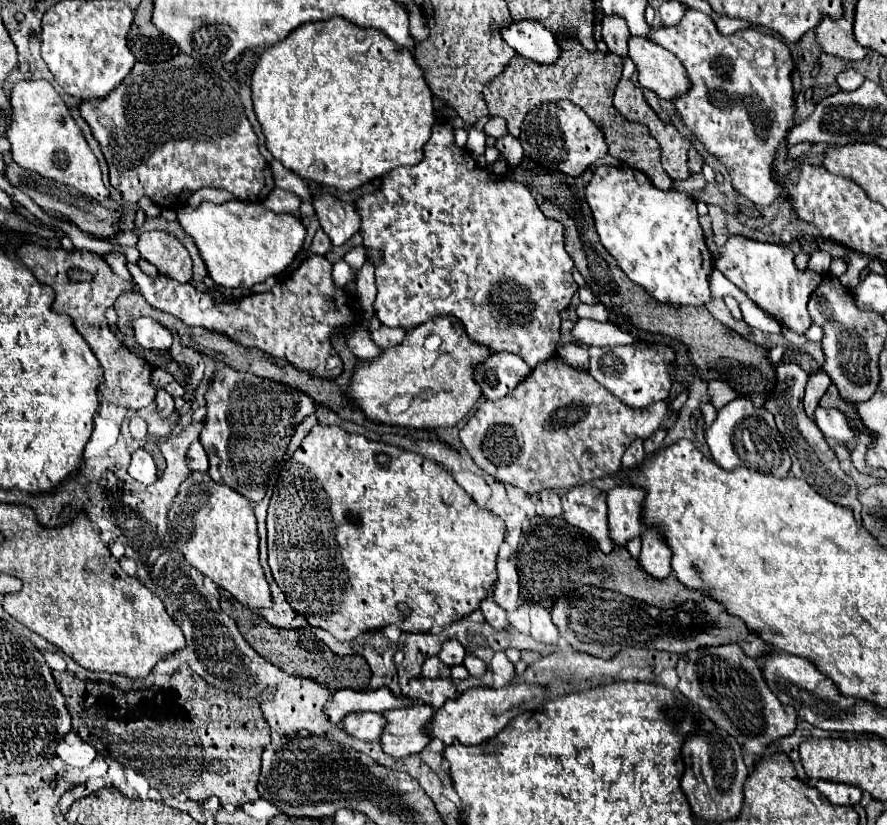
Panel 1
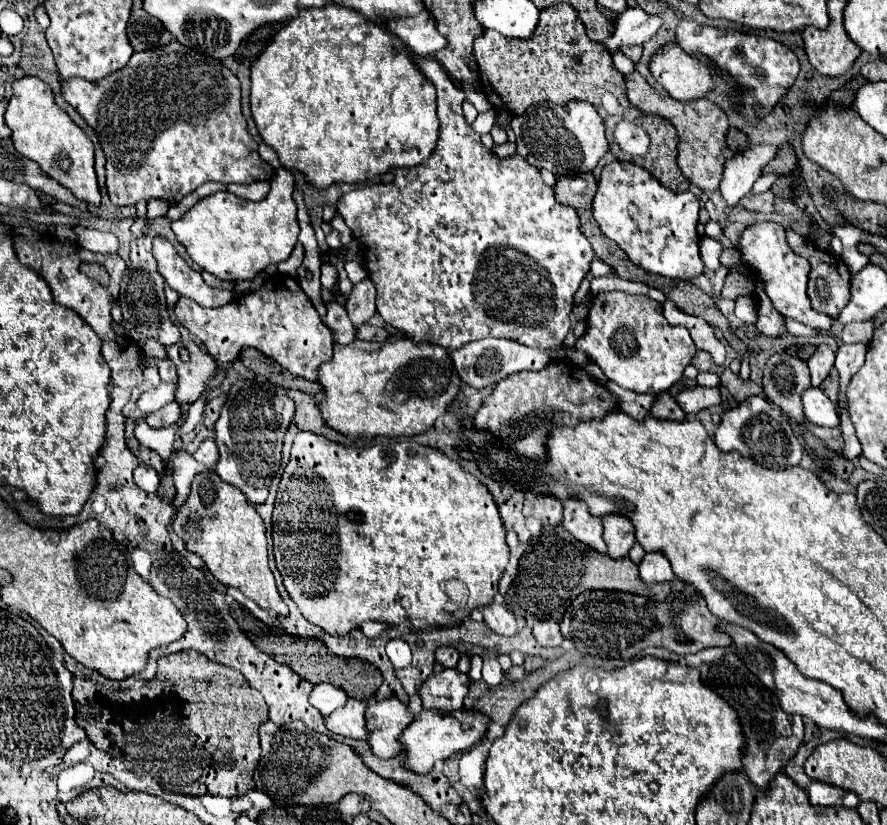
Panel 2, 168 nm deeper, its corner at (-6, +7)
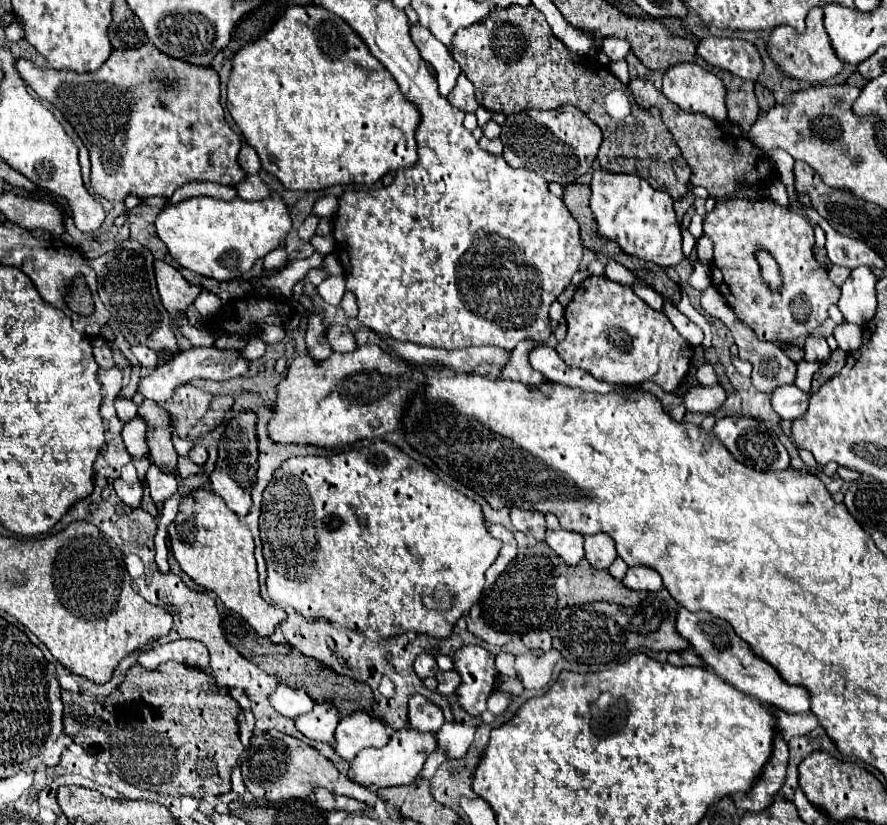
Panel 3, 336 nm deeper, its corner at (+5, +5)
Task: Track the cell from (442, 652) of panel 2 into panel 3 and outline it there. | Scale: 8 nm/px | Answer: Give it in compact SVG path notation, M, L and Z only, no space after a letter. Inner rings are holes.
M420 654L420 656L416 658L416 662L414 662L414 672L416 672L416 676L422 678L422 680L434 676L434 674L438 672L438 666L436 666L434 656L430 656L430 654Z

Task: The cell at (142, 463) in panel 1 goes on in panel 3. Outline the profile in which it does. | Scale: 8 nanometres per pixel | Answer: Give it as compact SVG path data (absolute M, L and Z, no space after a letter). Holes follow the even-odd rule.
M118 478L114 482L114 492L118 494L118 498L130 506L130 508L138 508L142 502L142 486L138 482L124 482L122 478Z

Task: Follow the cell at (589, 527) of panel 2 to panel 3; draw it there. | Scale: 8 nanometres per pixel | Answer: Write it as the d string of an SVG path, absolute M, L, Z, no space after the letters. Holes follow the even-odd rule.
M546 514L546 544L568 564L574 566L584 558L582 534L566 532L554 514Z

